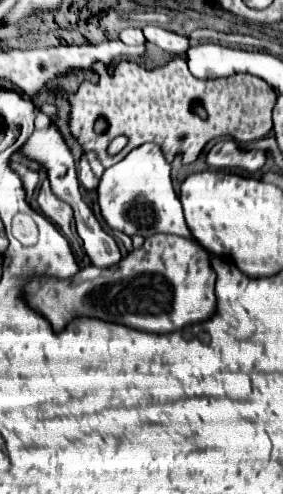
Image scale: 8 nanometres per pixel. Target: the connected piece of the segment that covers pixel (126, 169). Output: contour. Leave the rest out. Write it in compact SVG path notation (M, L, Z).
M143 144L139 148L133 148L123 160L119 160L115 166L107 168L101 176L101 182L97 187L97 202L101 210L101 215L109 228L121 230L129 236L143 236L143 238L149 238L151 234L157 234L157 232L163 232L163 234L177 234L177 236L183 236L183 238L191 238L195 240L195 236L191 234L191 230L187 228L185 224L185 218L183 218L183 208L181 208L181 202L175 194L173 188L173 181L171 178L171 164L165 160L161 148L157 144Z

